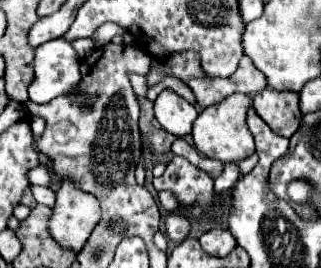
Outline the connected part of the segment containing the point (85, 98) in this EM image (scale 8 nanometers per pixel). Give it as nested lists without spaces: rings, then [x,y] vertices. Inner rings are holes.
[[[59,39],[47,41],[37,47],[35,51],[35,79],[28,87],[29,100],[37,104],[45,104],[59,95],[69,95],[75,103],[83,109],[93,107],[93,97],[81,89],[81,73],[79,73],[79,59],[75,59],[75,51],[71,43]]]

